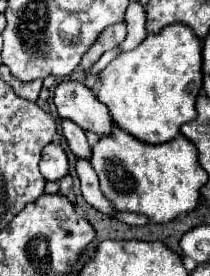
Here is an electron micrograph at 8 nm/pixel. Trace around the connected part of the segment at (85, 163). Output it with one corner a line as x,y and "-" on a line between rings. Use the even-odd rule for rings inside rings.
77,158
77,174
79,174
79,180
81,180
81,192
83,192
83,198
95,206
97,210
101,210
103,214
113,214
113,206
111,202
101,194
99,190
99,178
91,166
91,162
87,158

